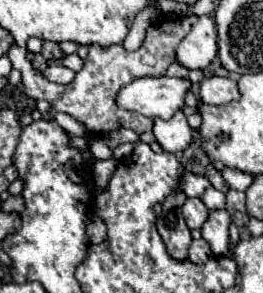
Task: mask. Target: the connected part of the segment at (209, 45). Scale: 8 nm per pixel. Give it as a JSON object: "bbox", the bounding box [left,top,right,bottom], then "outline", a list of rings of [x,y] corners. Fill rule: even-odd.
{"bbox":[176,16,218,70],"outline":[[[200,16],[198,22],[192,24],[190,32],[180,42],[176,50],[176,60],[190,70],[194,68],[206,70],[216,58],[218,52],[216,40],[218,40],[218,32],[214,20],[210,16]]]}

